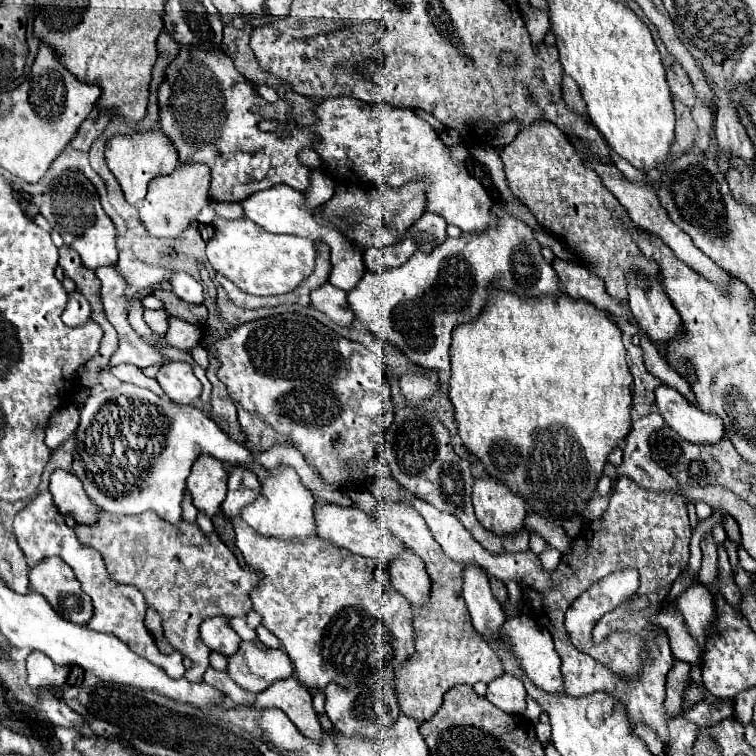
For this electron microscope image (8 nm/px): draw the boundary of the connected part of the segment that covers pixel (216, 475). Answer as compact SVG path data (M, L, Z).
M201 456L187 478L187 492L201 514L209 518L219 514L227 494L227 470L223 462L211 456Z

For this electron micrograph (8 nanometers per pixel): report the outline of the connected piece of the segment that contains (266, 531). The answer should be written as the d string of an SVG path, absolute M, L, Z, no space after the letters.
M275 468L271 470L271 480L267 480L261 490L259 500L247 506L241 518L259 534L267 538L277 538L281 542L305 542L311 536L317 536L315 516L313 516L313 496L301 484L293 468Z

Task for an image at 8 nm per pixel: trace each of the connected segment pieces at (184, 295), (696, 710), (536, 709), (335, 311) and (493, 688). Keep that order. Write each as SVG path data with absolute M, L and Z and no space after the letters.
M175 272L171 276L171 286L175 293L183 301L189 304L205 304L205 296L203 296L203 286L199 280L195 280L193 276L189 276L187 272Z
M699 702L695 704L689 712L683 714L685 720L697 724L699 728L707 728L707 726L713 726L717 722L721 722L723 718L731 718L733 716L733 704L717 704L717 706L711 706L707 702Z
M527 696L527 710L525 710L525 716L533 722L533 724L537 724L537 720L539 720L539 716L543 714L545 710L531 698L531 696Z
M325 282L323 286L319 286L317 290L311 292L311 306L317 308L319 312L323 312L325 316L329 316L339 326L349 326L355 320L355 314L349 308L345 296L347 294L343 290Z
M503 674L487 686L487 700L507 714L521 716L525 710L525 696L525 684L513 674Z

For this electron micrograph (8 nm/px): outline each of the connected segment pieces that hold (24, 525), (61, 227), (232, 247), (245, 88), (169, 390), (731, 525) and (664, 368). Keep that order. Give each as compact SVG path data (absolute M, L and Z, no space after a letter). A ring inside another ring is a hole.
M43 492L37 494L17 516L13 522L15 528L15 538L23 550L23 554L27 556L27 560L31 564L43 560L45 556L61 556L71 570L75 572L75 578L81 582L81 590L91 598L93 602L93 616L87 622L89 630L97 630L97 632L107 632L107 634L115 634L121 642L125 642L135 654L147 658L151 664L159 666L161 670L165 670L165 674L169 678L181 678L185 674L185 666L183 666L183 656L179 652L173 652L169 656L161 654L155 638L149 634L147 626L145 626L145 598L143 594L135 588L135 586L125 586L125 584L117 584L113 580L109 580L107 572L105 572L105 564L103 558L99 556L97 550L85 546L79 542L77 534L73 528L69 528L65 524L65 518L61 518L61 514L57 512L51 494Z
M79 174L61 176L59 180L51 182L47 192L41 198L41 214L47 218L47 222L61 234L67 246L71 246L79 258L81 264L87 270L97 270L101 266L115 266L117 264L117 248L115 248L115 228L101 208L99 196L91 182L87 182Z
M217 218L213 222L215 236L207 242L207 260L213 270L227 276L235 286L255 296L275 296L285 294L291 288L297 288L305 278L313 274L315 258L317 258L317 240L299 238L295 234L273 236L269 240L269 232L251 222L243 220L225 220Z
M179 46L175 60L165 68L165 80L157 90L157 100L159 128L163 134L167 134L167 138L171 138L175 150L179 150L179 162L203 162L211 168L209 196L215 202L241 202L251 194L267 190L275 184L287 184L299 192L305 192L311 184L311 172L323 170L323 166L309 168L299 160L301 150L315 146L317 134L291 122L291 114L287 114L287 102L283 102L283 98L277 102L263 100L251 82L247 82L247 78L235 70L231 58L221 50L207 50L207 46ZM263 120L285 124L289 132L261 132L259 122Z
M169 362L155 376L163 392L179 406L193 406L201 398L201 382L185 362Z
M725 516L725 532L727 532L727 538L731 542L735 542L737 546L741 544L741 532L739 532L739 526L737 522L731 518L731 516Z
M641 332L641 348L643 348L643 354L645 354L645 366L647 366L661 382L665 382L667 386L671 386L671 388L675 388L677 392L681 392L681 394L687 398L689 404L697 404L697 402L695 402L695 396L691 394L691 388L689 388L687 380L681 378L681 376L659 356L657 348L651 346L649 338L647 338L643 332Z

